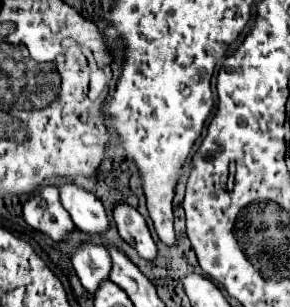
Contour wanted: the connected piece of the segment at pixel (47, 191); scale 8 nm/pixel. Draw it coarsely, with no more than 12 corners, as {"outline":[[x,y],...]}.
{"outline":[[41,187],[23,217],[55,243],[77,229],[59,201],[57,187]]}

